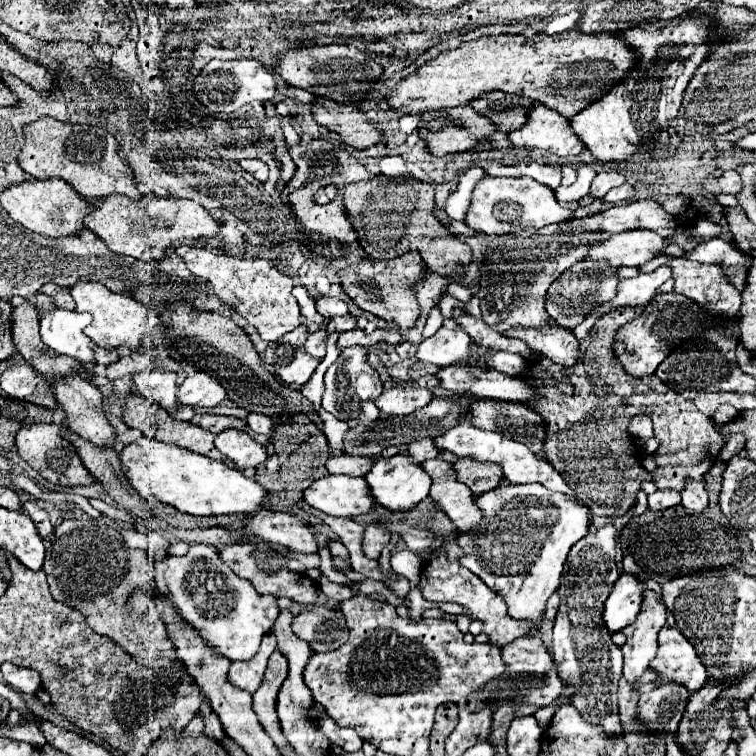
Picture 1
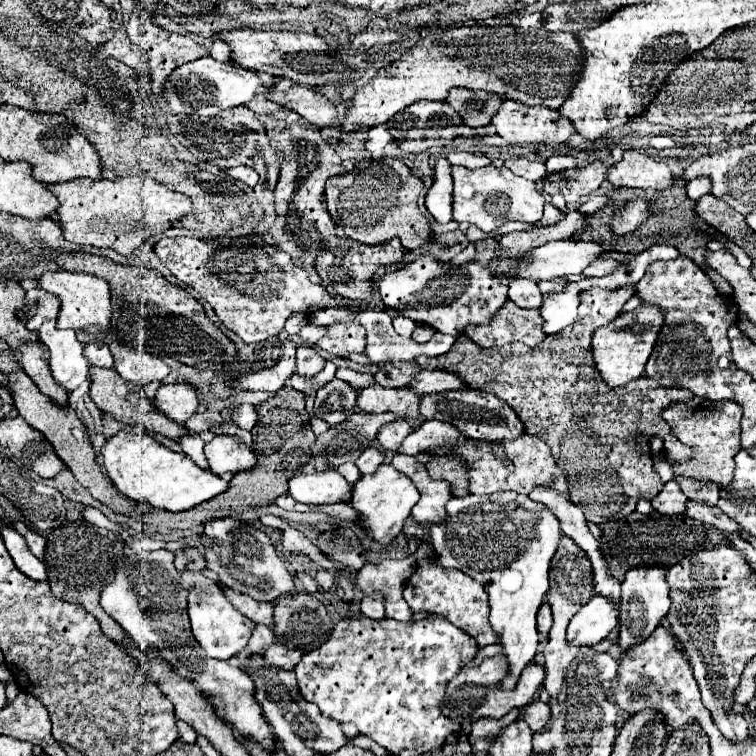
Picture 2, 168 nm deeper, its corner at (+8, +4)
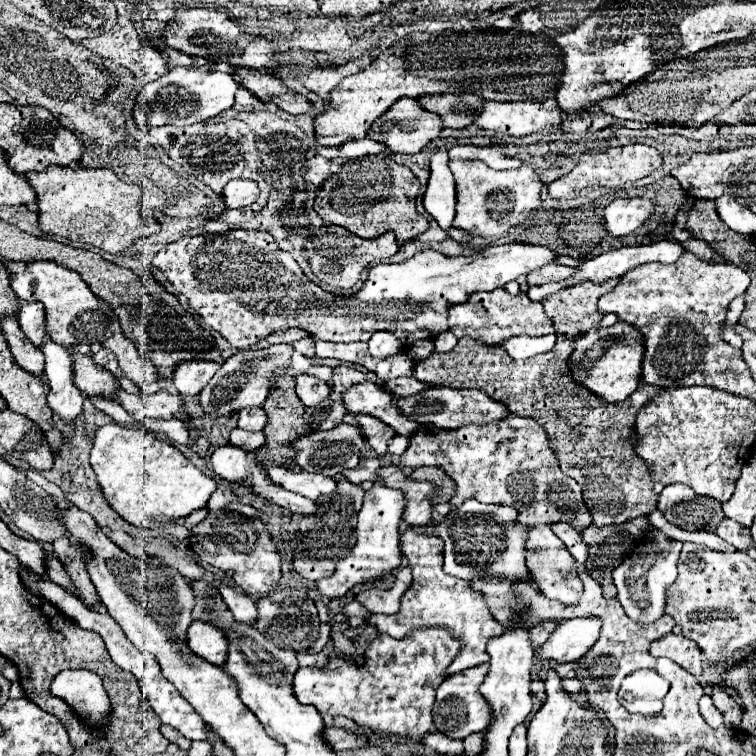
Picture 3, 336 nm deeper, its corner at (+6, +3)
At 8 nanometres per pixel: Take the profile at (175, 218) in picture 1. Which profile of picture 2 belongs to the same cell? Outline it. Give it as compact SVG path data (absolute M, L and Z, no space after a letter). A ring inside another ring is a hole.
M118 177L114 181L110 179L72 179L66 183L48 183L46 189L54 193L58 199L58 223L62 227L62 235L66 241L78 243L78 245L94 245L94 247L110 247L118 251L120 255L132 255L134 249L142 245L148 237L175 237L182 235L192 235L193 232L185 228L170 228L174 221L178 221L182 215L190 213L192 203L186 195L168 191L164 185L156 183L154 179L142 179L142 177Z

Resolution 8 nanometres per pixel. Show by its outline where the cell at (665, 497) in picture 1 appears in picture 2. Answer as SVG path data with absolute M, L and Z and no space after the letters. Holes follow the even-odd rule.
M672 479L664 485L662 493L658 493L652 499L652 507L660 513L660 515L684 515L686 513L686 501L688 497L682 493L680 485Z

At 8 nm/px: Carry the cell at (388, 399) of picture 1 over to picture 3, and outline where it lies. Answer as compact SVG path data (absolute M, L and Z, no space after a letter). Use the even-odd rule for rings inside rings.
M362 382L352 386L350 390L346 390L342 394L346 408L352 414L370 414L376 416L378 420L386 422L388 426L392 426L396 430L396 434L410 438L420 424L410 420L408 416L402 414L402 410L398 408L398 398L394 394L390 394L388 390L384 390L382 386L376 386L372 382Z

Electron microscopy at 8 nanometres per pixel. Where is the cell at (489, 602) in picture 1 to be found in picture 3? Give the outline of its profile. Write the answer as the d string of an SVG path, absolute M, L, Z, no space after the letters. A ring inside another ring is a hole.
M408 530L400 536L400 546L402 546L404 556L408 556L408 564L412 568L412 584L400 600L398 614L392 614L392 616L372 614L368 618L368 622L376 624L380 632L386 632L394 638L406 636L412 628L448 626L448 630L464 642L464 648L460 650L456 660L450 664L448 674L454 674L454 672L460 672L464 668L472 668L472 666L488 662L490 656L486 652L486 642L488 642L488 638L502 632L502 624L496 622L496 618L488 610L484 596L480 592L472 590L470 582L444 574L442 569L442 539L437 536L416 534L416 532Z

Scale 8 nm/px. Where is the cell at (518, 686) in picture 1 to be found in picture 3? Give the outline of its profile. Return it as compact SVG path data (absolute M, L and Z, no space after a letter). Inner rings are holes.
M478 664L474 668L466 668L462 672L448 676L440 684L440 688L436 690L436 704L432 708L432 716L434 716L434 724L438 732L454 740L464 740L468 734L482 732L488 728L488 724L492 722L492 706L478 690L486 674L488 674L488 664Z

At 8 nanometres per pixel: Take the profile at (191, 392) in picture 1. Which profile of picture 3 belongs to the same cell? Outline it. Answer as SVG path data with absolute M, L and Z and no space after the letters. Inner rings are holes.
M120 390L116 400L136 420L146 420L146 418L170 420L170 418L174 418L176 412L186 412L182 398L178 394L170 394L166 390L160 390L156 394L130 394L130 392Z

